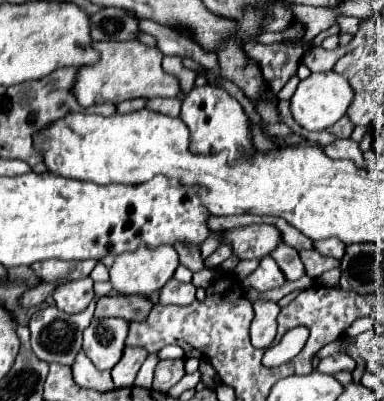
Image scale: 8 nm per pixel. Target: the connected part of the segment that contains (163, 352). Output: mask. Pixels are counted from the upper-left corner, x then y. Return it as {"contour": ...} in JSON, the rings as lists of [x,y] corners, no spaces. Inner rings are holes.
{"contour":[[[168,345],[165,346],[163,349],[161,349],[158,352],[158,359],[159,361],[165,360],[165,359],[179,359],[183,358],[185,356],[185,353],[183,349],[181,349],[177,345]]]}

